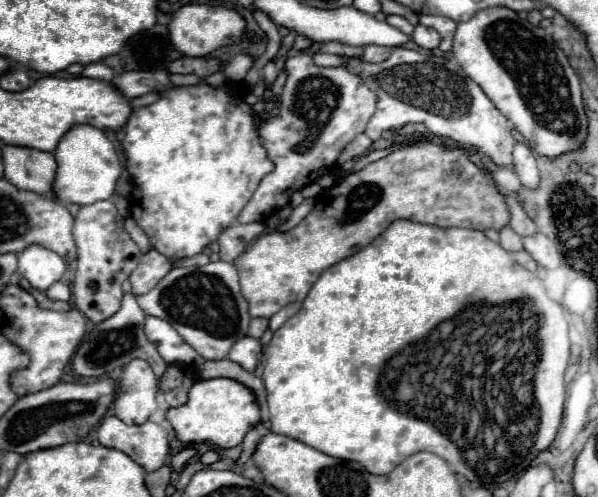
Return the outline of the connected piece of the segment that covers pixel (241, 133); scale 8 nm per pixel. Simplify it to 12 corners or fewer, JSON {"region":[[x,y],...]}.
{"region":[[243,81],[169,87],[123,149],[169,259],[237,221],[273,161]]}

